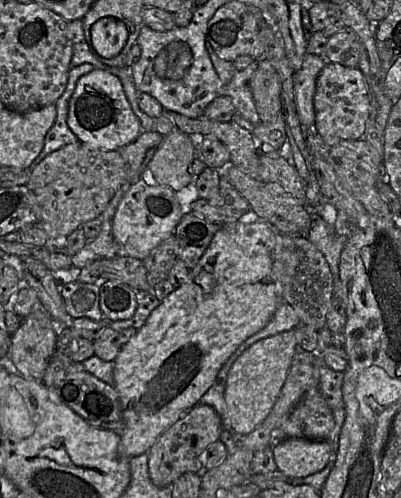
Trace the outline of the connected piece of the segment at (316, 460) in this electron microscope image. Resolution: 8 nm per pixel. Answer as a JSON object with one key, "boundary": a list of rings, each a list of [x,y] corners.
{"boundary":[[[288,438],[272,451],[279,471],[287,477],[302,478],[324,469],[332,448],[327,440]]]}

